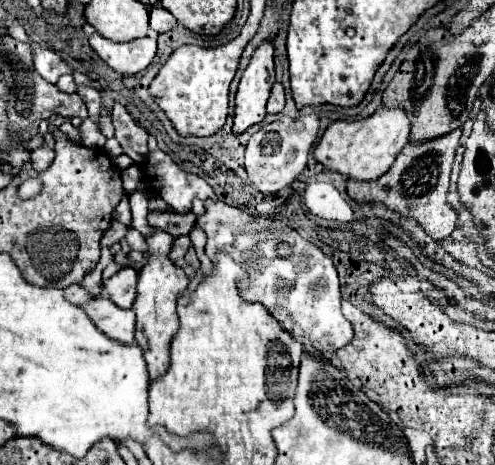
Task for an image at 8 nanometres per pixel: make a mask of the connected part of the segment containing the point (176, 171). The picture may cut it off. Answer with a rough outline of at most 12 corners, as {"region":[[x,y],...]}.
{"region":[[150,136],[150,190],[174,212],[194,198],[216,200],[210,184],[186,174]]}

